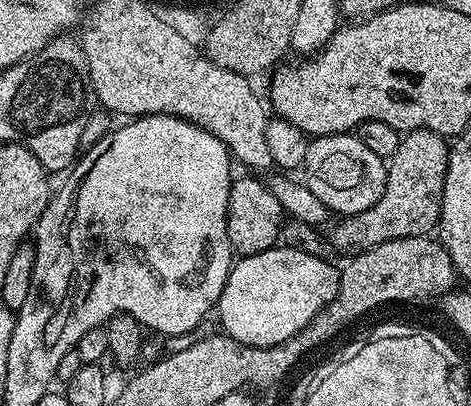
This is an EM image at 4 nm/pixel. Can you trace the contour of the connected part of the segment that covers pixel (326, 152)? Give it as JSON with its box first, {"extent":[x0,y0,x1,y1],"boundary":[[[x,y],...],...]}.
{"extent":[304,134,387,216],"boundary":[[[357,134],[320,135],[310,139],[310,148],[304,164],[304,172],[306,171],[304,182],[308,189],[312,189],[312,193],[316,193],[316,197],[320,197],[320,201],[324,201],[324,205],[335,216],[359,215],[364,209],[380,201],[386,184],[386,168],[387,164],[380,157],[376,157],[376,153],[368,149],[368,145],[361,143]]]}

